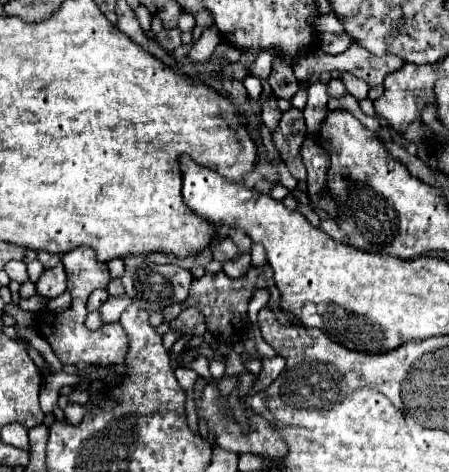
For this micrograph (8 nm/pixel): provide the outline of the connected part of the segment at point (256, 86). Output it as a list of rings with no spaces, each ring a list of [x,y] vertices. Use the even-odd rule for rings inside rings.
[[[246,76],[246,78],[244,78],[244,86],[246,86],[246,90],[248,90],[248,96],[250,96],[252,100],[258,100],[258,96],[260,96],[260,92],[262,92],[262,82],[260,82],[258,78],[254,78],[254,76]]]

